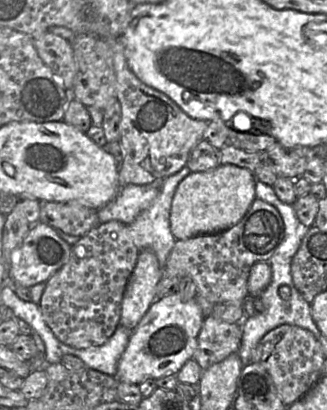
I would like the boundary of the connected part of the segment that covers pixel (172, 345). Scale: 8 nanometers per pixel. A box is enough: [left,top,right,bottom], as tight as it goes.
[114,293,205,385]

